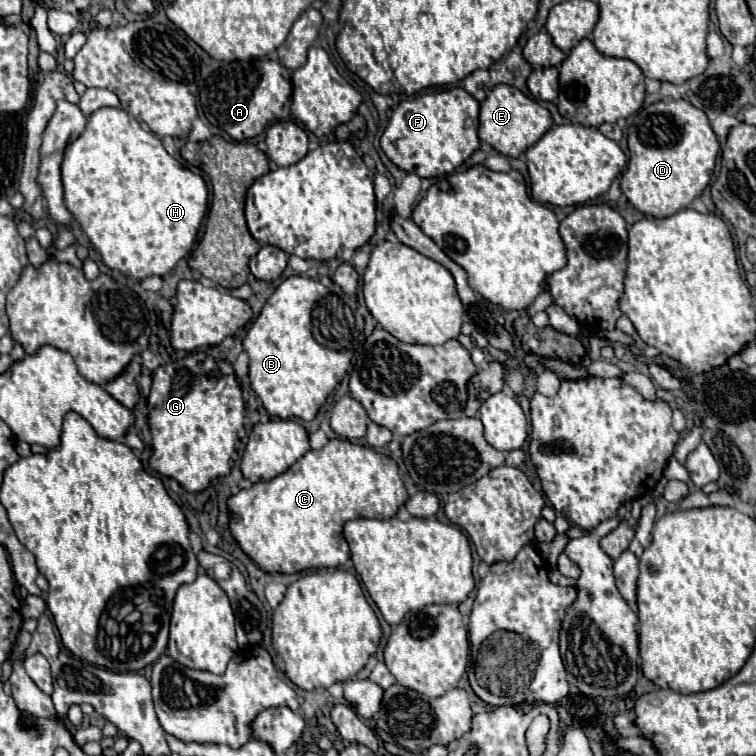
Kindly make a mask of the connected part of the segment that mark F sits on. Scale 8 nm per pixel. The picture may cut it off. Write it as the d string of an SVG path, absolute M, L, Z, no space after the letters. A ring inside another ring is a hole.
M462 87L406 99L392 111L388 127L380 139L382 151L400 169L418 177L430 179L452 173L480 147L478 109L480 103Z

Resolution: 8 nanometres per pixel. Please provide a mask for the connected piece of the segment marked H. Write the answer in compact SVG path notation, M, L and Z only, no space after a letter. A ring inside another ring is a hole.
M102 107L98 111L94 111L90 117L88 117L88 123L86 123L86 129L84 133L66 147L66 153L64 153L64 161L62 161L62 185L64 185L64 199L66 199L66 207L68 211L78 219L80 227L84 229L84 233L90 237L92 245L98 249L102 261L110 267L110 269L118 269L120 273L128 275L128 277L134 277L138 281L144 281L146 277L152 277L152 275L158 275L158 277L164 277L166 273L170 273L176 263L188 255L194 247L194 241L196 241L196 235L198 235L198 229L202 225L202 219L208 211L208 187L206 187L206 181L192 173L188 167L184 167L180 161L176 161L172 155L166 153L160 137L142 127L136 119L130 121L128 113L124 109L114 109L114 107Z

